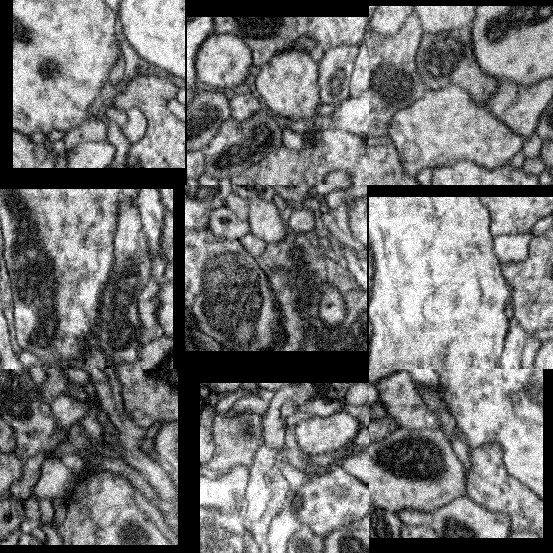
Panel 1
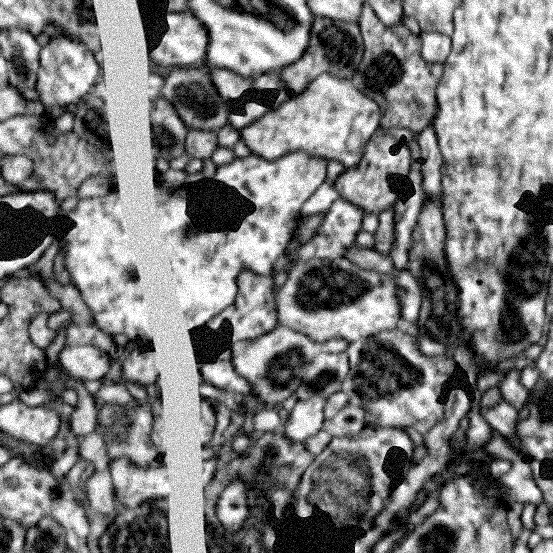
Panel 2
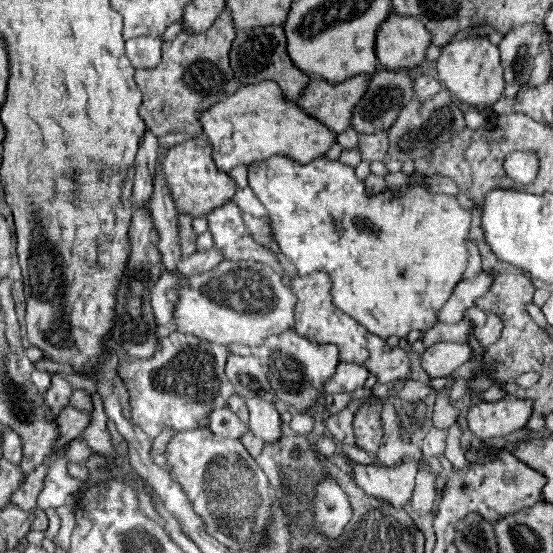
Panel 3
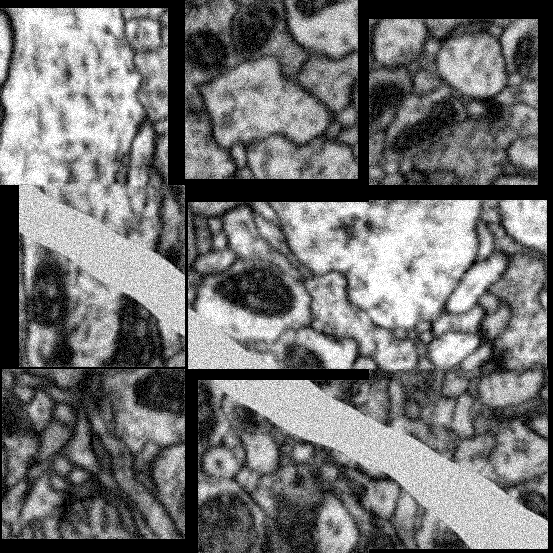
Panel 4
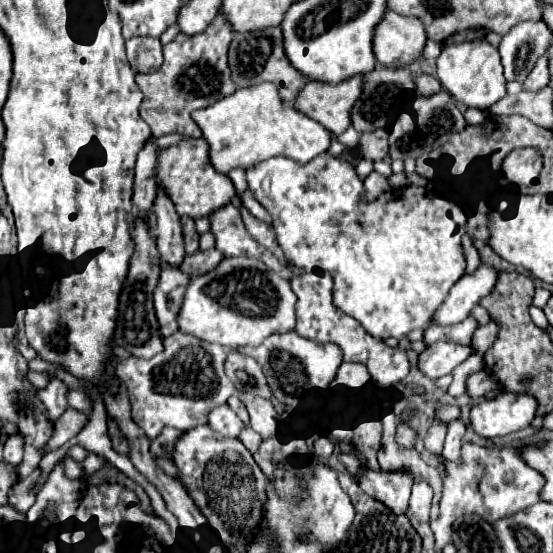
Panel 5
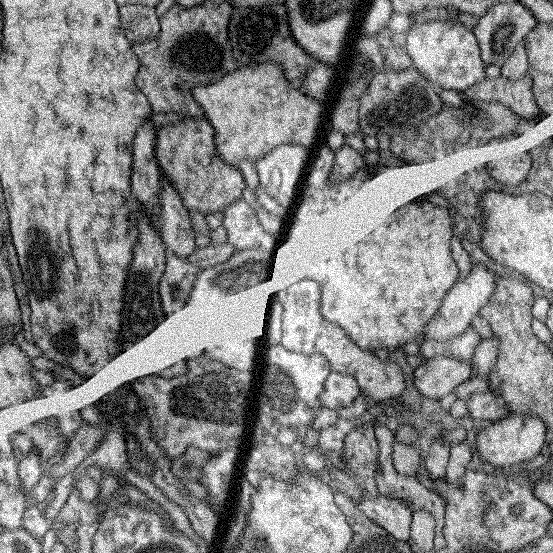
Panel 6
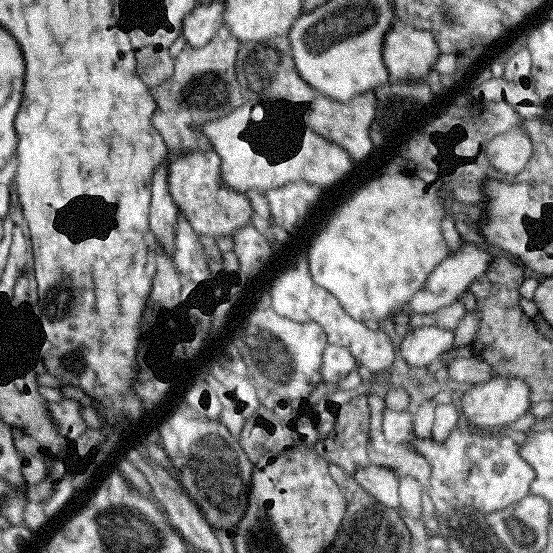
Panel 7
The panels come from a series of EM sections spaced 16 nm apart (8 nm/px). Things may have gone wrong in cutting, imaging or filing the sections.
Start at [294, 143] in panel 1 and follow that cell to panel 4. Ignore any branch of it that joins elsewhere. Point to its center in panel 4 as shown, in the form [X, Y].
[477, 109]

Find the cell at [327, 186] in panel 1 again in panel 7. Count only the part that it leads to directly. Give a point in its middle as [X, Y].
[339, 361]

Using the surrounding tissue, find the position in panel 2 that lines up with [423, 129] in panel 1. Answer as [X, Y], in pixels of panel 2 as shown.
[345, 119]

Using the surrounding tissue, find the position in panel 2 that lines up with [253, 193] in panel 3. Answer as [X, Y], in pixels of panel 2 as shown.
[317, 190]

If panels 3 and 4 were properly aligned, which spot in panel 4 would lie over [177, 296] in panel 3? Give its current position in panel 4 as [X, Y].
[192, 294]

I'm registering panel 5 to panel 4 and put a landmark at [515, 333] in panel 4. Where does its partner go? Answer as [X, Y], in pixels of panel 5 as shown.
[506, 344]

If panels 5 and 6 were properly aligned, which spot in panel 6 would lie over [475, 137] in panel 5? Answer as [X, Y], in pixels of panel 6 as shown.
[452, 121]

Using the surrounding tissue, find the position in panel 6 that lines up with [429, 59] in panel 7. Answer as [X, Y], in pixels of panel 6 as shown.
[380, 16]

